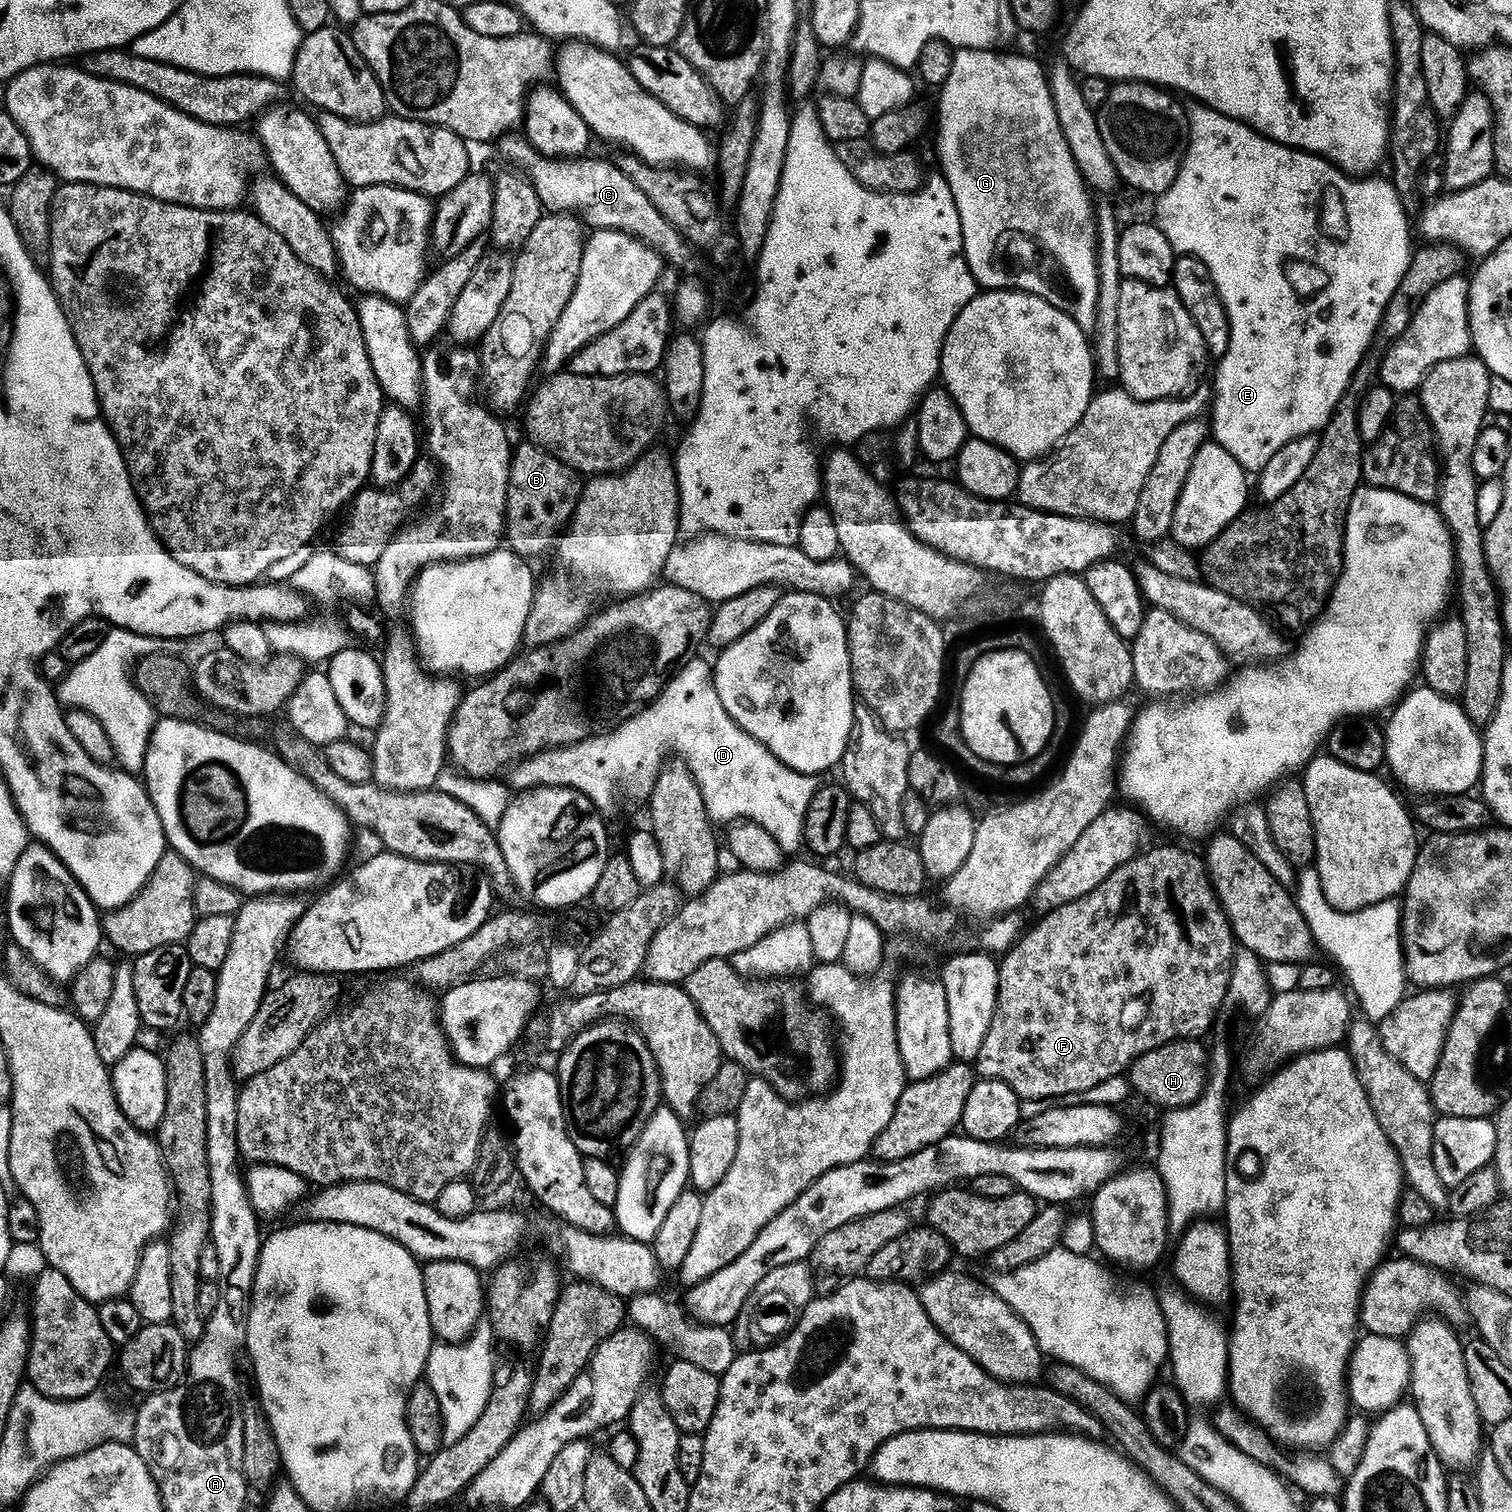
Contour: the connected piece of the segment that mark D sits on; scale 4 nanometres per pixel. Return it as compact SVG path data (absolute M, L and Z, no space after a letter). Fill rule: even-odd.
M702 659L690 660L667 681L672 688L680 688L680 692L668 692L668 696L672 696L672 708L668 708L668 712L676 712L676 716L680 716L680 720L676 720L676 736L680 736L680 748L684 748L688 756L692 756L692 765L688 768L696 776L701 788L709 819L717 825L724 824L723 826L733 822L751 822L762 826L786 854L803 849L804 823L814 798L821 790L821 777L807 776L786 767L766 745L739 728L734 718L730 718L726 706L722 706L722 698L718 698L714 668Z

